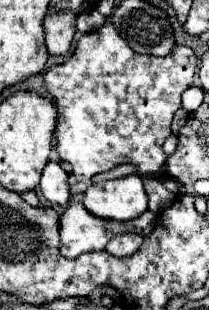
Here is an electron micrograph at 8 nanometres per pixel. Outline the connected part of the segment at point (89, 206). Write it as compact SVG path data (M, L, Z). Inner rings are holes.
M137 174L91 184L83 196L83 206L89 214L103 220L135 220L147 210L143 180Z

